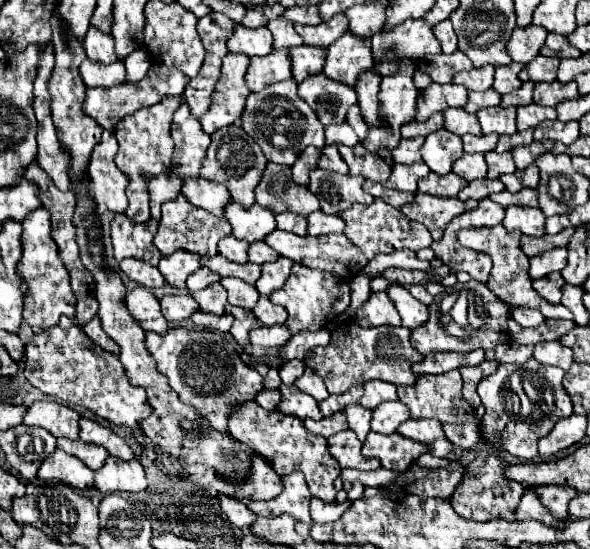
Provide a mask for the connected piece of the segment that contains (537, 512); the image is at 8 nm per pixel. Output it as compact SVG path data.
M532 487L524 489L524 495L522 495L514 515L516 515L516 521L536 519L536 521L550 525L550 527L556 527L556 529L562 529L568 521L568 519L552 519L552 515L548 515L548 509L540 503L540 499L536 499L536 491L532 491Z

